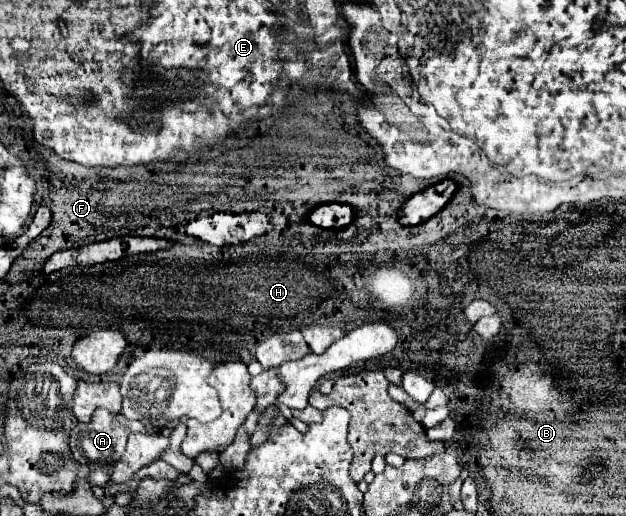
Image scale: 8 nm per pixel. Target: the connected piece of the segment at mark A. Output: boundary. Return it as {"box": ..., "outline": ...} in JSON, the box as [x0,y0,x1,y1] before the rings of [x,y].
{"box":[69,409,155,477],"outline":[[[97,409],[91,417],[91,423],[77,424],[70,433],[69,446],[73,457],[83,463],[83,465],[89,465],[91,469],[91,463],[95,467],[95,473],[105,473],[105,477],[109,477],[109,473],[113,471],[113,465],[115,461],[119,461],[119,457],[123,455],[123,449],[125,449],[125,443],[127,443],[127,437],[131,433],[155,433],[153,427],[145,427],[143,423],[139,421],[129,421],[127,417],[123,417],[121,413],[114,415],[109,413],[107,409]]]}

